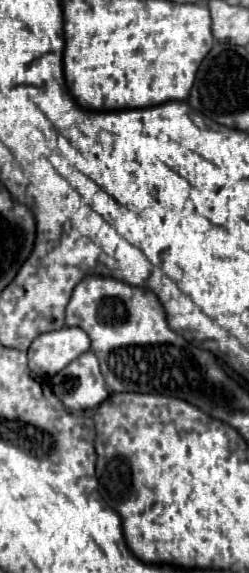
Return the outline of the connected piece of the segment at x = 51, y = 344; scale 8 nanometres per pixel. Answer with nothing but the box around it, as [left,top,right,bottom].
[30,327,90,377]

